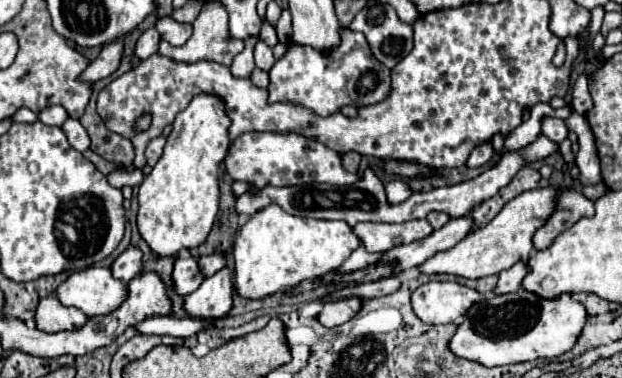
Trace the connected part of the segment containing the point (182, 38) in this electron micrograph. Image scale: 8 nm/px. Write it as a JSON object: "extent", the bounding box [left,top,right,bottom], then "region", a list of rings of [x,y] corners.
{"extent":[155,17,191,45],"region":[[[171,17],[159,19],[155,29],[159,31],[161,39],[167,41],[169,45],[185,45],[187,39],[191,37],[191,25],[189,23],[177,23]]]}

